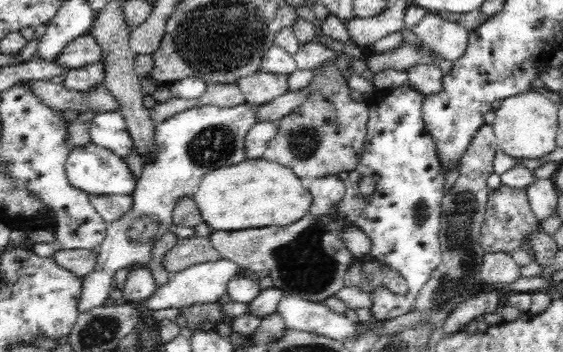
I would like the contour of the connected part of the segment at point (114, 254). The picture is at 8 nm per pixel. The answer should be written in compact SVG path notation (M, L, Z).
M248 102L234 107L202 106L197 103L192 109L180 111L180 113L176 113L172 117L164 119L164 121L156 121L154 125L155 157L147 159L142 167L142 175L137 180L135 190L131 195L134 205L131 206L130 211L126 215L118 217L116 221L106 225L106 237L104 237L104 241L98 247L96 267L94 267L92 273L88 273L87 277L83 278L81 296L77 303L79 313L111 302L109 297L114 289L115 275L118 273L118 269L128 265L128 263L122 261L122 241L128 241L130 245L136 242L150 243L165 234L173 223L172 212L174 204L181 197L193 199L194 192L197 191L200 179L205 173L246 160L245 138L250 127L256 122L256 108Z

